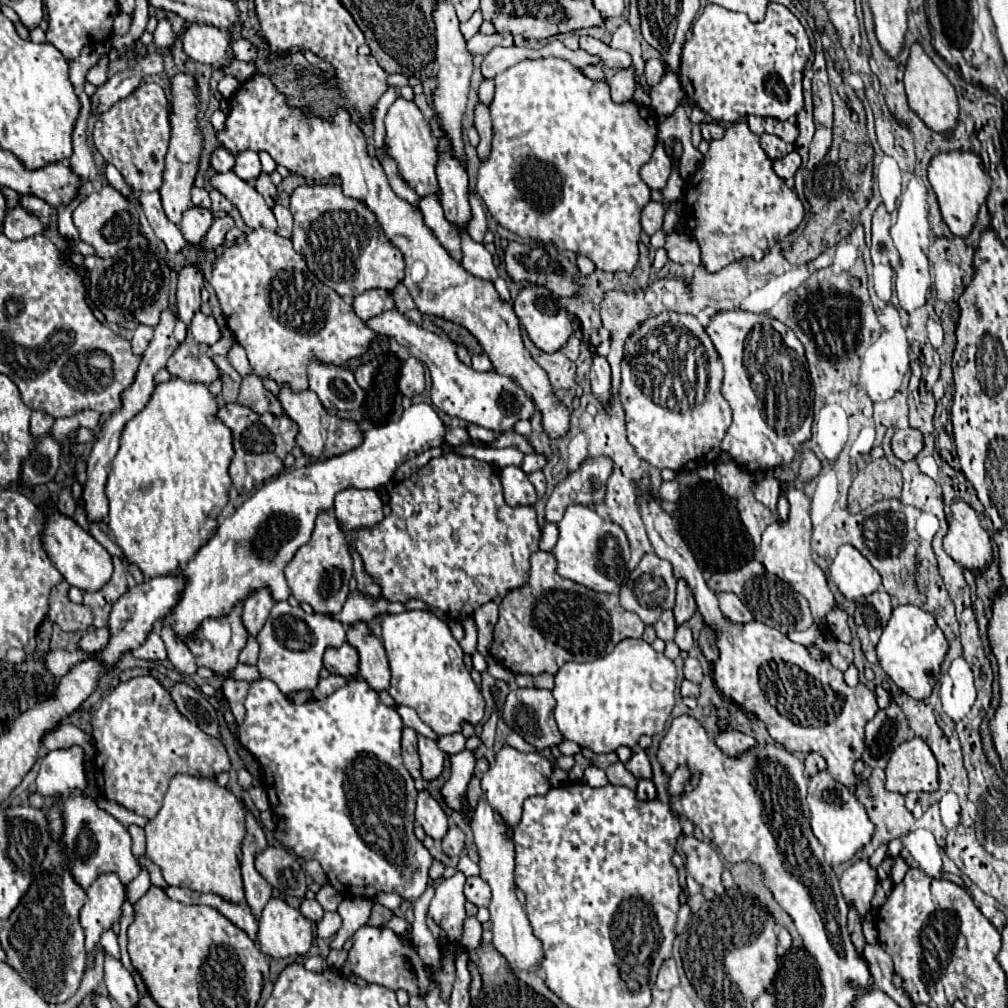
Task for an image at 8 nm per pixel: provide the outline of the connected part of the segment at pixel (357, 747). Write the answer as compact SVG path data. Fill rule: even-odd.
M258 678L254 682L250 682L250 690L248 690L248 698L246 698L246 716L244 722L238 726L238 738L242 742L242 746L252 752L258 762L264 768L264 776L266 776L266 794L272 806L272 812L278 816L280 822L280 830L276 830L276 838L292 848L298 856L302 856L304 860L314 858L320 862L322 870L328 874L328 882L342 894L342 896L364 896L364 898L374 898L376 892L386 890L386 892L396 892L400 894L404 900L416 900L418 896L422 896L422 892L426 890L426 882L428 882L428 870L432 866L432 856L430 852L424 848L424 844L420 840L416 840L414 836L414 804L416 804L416 788L414 788L414 778L408 774L408 770L402 764L402 752L400 752L400 736L402 736L402 720L398 716L396 710L388 708L382 704L380 696L370 690L370 686L364 680L348 680L346 686L338 688L334 694L330 694L324 700L310 700L306 704L294 704L292 700L288 700L288 696L284 696L278 686L268 680L268 678Z

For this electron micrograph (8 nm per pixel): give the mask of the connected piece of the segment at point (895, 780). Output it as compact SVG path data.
M920 736L900 744L886 766L886 788L890 792L936 792L938 764Z

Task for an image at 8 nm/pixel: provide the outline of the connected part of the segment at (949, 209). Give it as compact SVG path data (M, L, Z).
M964 152L938 154L932 158L928 166L928 180L938 196L942 218L948 224L950 232L958 238L968 238L978 220L978 210L986 202L990 194L990 186L992 186L992 180L986 174L980 156L970 154L970 152L968 154Z

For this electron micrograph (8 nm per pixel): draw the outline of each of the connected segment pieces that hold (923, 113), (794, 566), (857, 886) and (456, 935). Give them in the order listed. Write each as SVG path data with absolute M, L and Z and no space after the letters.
M914 44L910 48L908 66L904 72L904 86L906 86L906 94L908 94L908 104L920 116L920 120L924 120L924 124L928 128L932 128L934 132L952 136L952 132L958 126L958 98L956 98L954 86L938 70L938 66L926 56L926 52L922 50L920 44Z
M788 490L788 502L790 502L790 516L784 524L770 524L763 532L760 546L756 549L754 559L764 564L764 568L770 574L776 574L780 580L792 584L796 592L800 592L806 600L834 600L826 576L822 568L812 560L812 522L810 522L810 500L808 496L798 490Z
M868 858L856 860L852 866L844 870L840 878L840 888L846 902L852 902L858 908L860 916L864 916L870 910L870 900L874 896L876 882L878 874Z
M456 872L452 878L442 880L442 884L436 888L436 894L430 902L428 914L438 922L438 926L448 934L452 942L460 942L462 936L462 924L466 918L464 912L464 872Z

